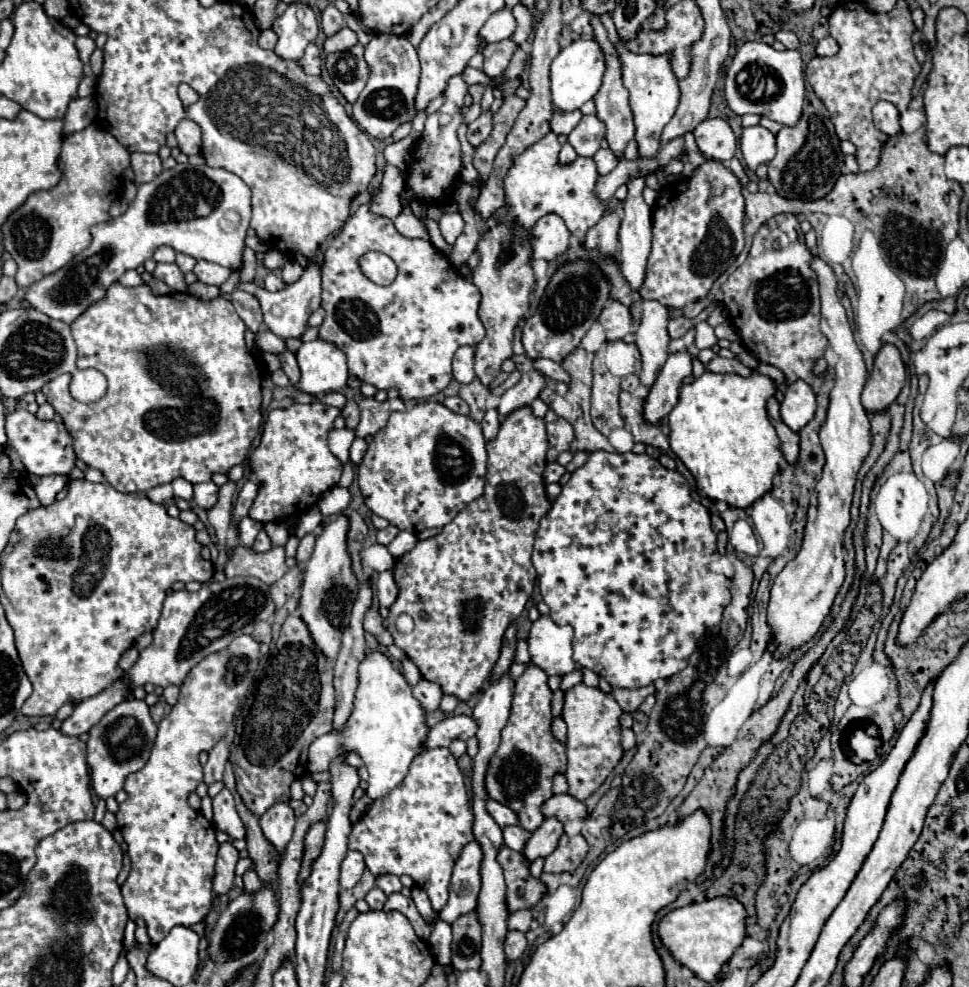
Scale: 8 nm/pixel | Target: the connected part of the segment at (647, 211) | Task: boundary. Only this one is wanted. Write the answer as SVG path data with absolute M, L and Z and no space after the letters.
M645 175L641 179L629 179L627 183L627 199L623 201L623 219L621 219L621 229L619 229L619 261L621 261L621 271L625 279L633 285L633 289L639 289L645 277L645 265L651 249L651 207L643 199L643 187L645 187Z

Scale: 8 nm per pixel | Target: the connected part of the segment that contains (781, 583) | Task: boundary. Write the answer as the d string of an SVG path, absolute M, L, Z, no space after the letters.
M813 255L811 263L813 271L817 273L819 293L821 293L821 331L829 339L829 347L833 353L833 367L835 367L835 387L829 395L829 411L827 419L819 431L821 447L825 451L825 467L821 479L815 485L807 525L803 535L803 545L795 559L791 559L783 571L775 577L771 587L771 601L769 601L769 625L773 629L773 637L777 643L777 653L785 655L793 647L803 645L809 641L821 627L825 615L829 613L833 599L845 579L845 565L843 565L843 533L849 525L849 507L851 495L855 487L857 471L871 449L871 431L869 419L861 405L861 391L867 379L867 369L863 363L863 355L855 343L849 319L845 309L837 297L837 277L833 269Z

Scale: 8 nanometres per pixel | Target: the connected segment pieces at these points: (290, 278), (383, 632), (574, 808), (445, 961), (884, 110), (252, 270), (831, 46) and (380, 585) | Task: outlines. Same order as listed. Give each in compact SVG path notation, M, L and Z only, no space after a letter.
M289 259L289 261L283 265L281 273L283 273L283 281L285 281L285 283L293 283L293 281L297 281L297 279L301 277L303 267L297 265L293 259Z
M371 607L371 609L365 613L365 621L363 621L363 625L365 625L365 631L373 633L373 635L377 637L377 641L379 641L379 643L385 643L387 647L389 647L389 645L393 645L391 633L383 627L383 621L381 621L381 615L379 615L379 611L377 611L377 609L373 609L373 607Z
M553 795L541 805L541 813L547 819L555 817L561 823L567 823L585 817L585 803L573 799L571 795Z
M439 918L437 919L428 941L432 947L436 961L441 965L450 965L452 928L448 923Z
M879 101L873 107L873 121L875 121L875 127L879 131L883 131L885 135L897 135L901 131L901 127L899 127L899 111L889 101Z
M245 247L243 252L243 268L240 272L240 280L243 282L253 282L256 274L257 258L255 252Z
M827 35L825 39L821 39L817 43L817 55L819 57L833 57L833 55L837 55L837 51L839 51L839 45L831 35Z
M383 571L379 573L379 581L377 581L377 597L379 597L379 603L381 607L391 607L395 603L399 595L399 587L393 579L393 573L391 571Z

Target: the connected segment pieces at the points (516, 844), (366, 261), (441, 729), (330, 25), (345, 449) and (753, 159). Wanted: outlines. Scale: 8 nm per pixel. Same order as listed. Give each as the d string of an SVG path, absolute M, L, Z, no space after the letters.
M505 827L503 829L503 841L513 851L521 851L527 839L529 839L529 831L523 831L521 827Z
M375 251L365 253L361 257L359 265L361 265L361 271L373 283L379 283L379 285L389 285L395 279L395 275L397 275L395 263L387 255L383 255L383 253L375 253Z
M467 715L447 717L441 723L437 723L433 729L429 729L425 743L421 745L421 753L437 747L449 747L451 741L455 739L467 741L469 737L475 735L475 731L477 731L477 723L473 721L473 717L467 717Z
M327 5L321 13L321 27L325 35L335 35L343 27L343 15L335 9L335 5Z
M347 427L345 429L333 429L329 433L329 449L341 463L349 461L349 447L351 447L353 439L355 439L355 431L349 431Z
M745 127L741 135L741 151L749 169L757 169L759 163L769 163L775 155L775 135L761 127Z

